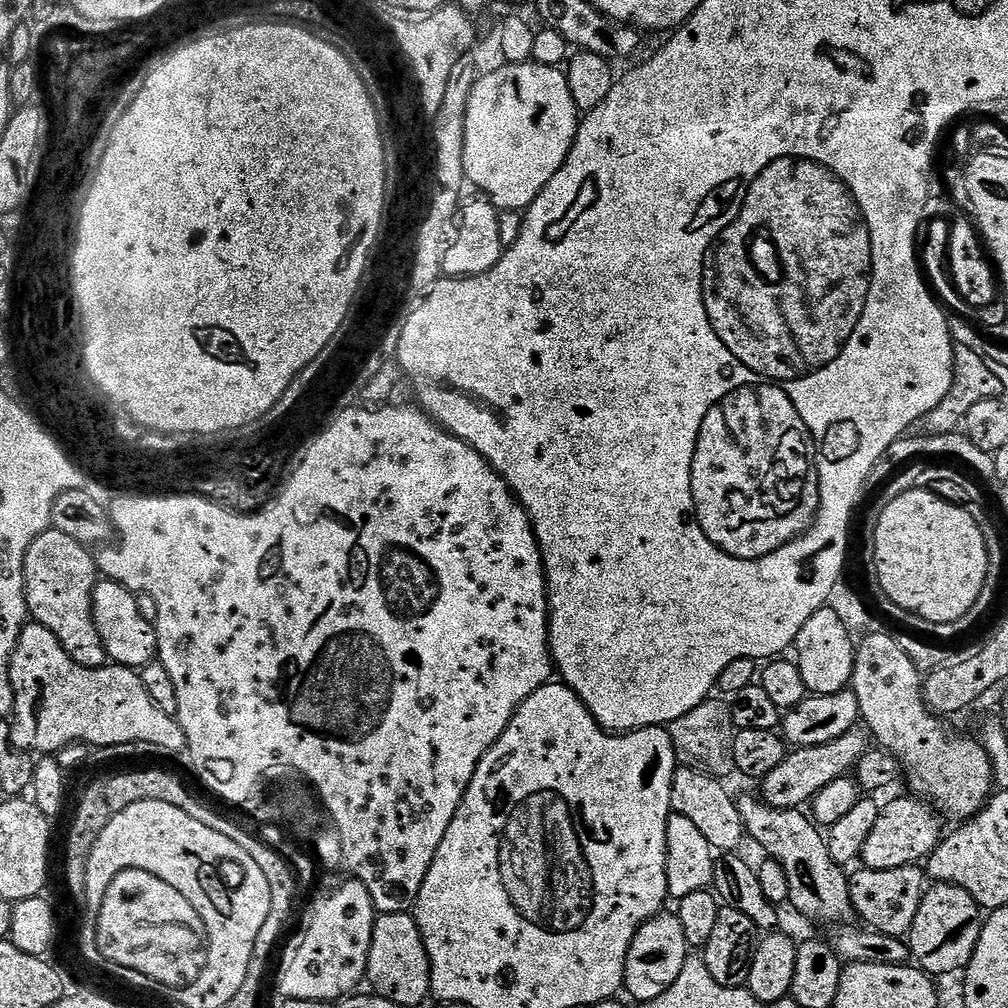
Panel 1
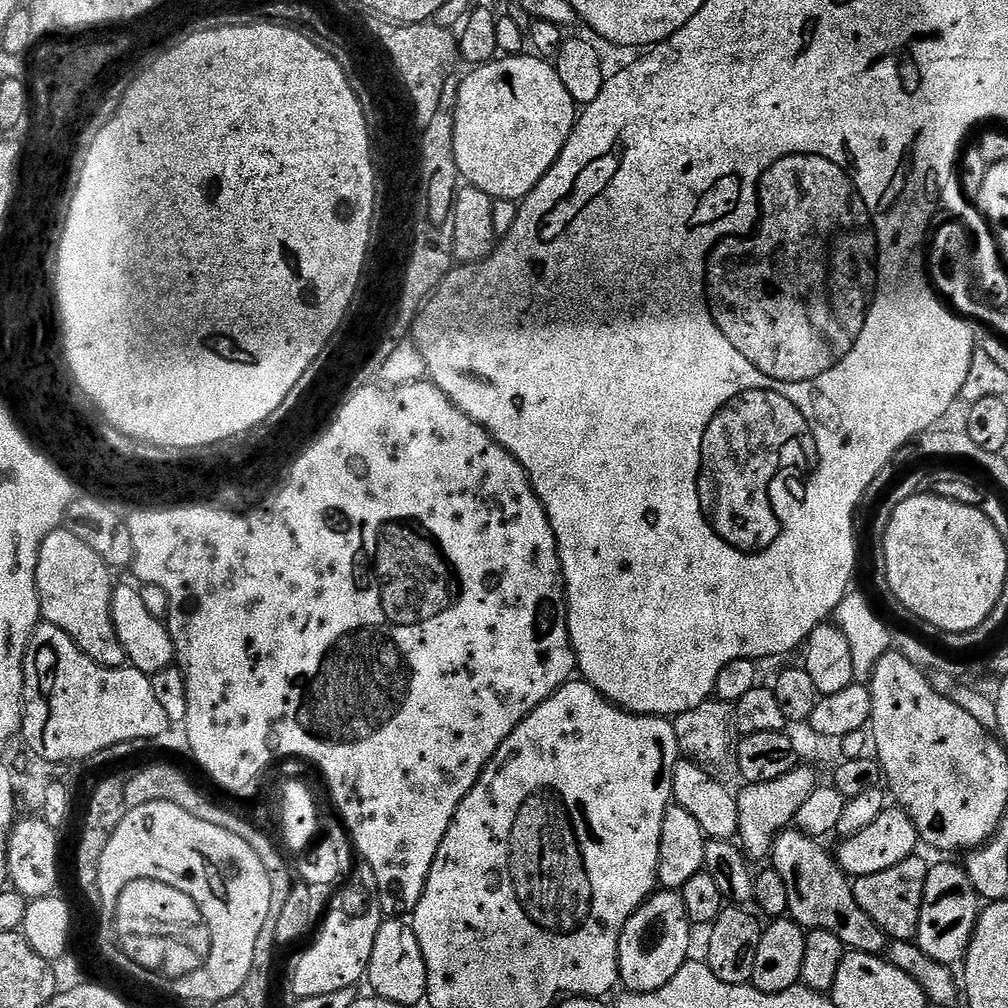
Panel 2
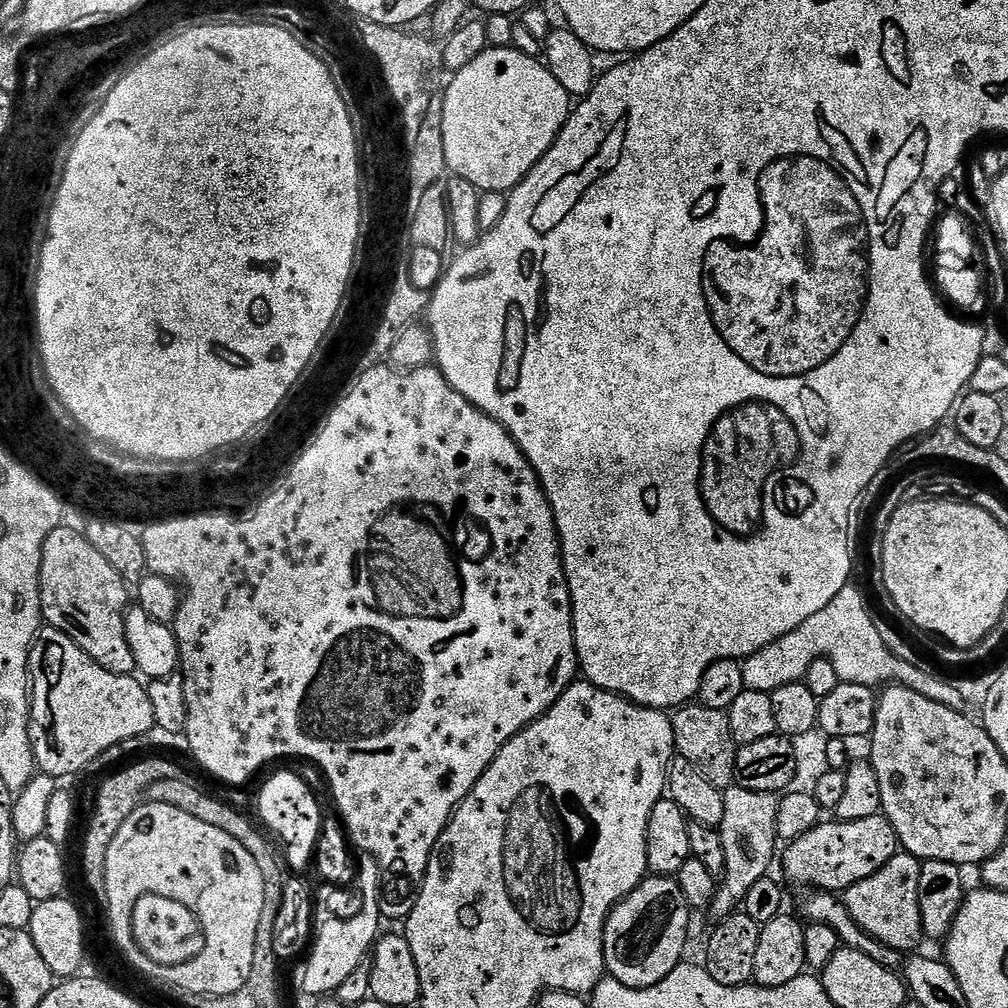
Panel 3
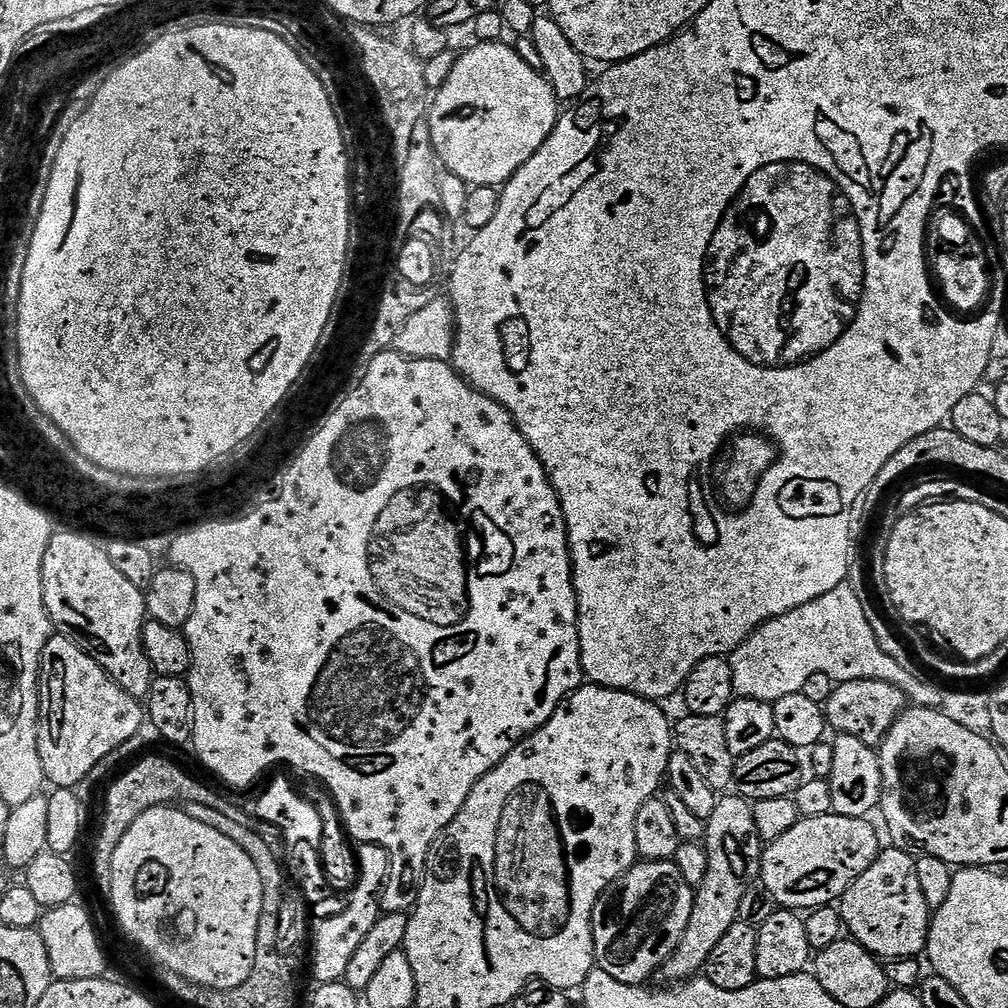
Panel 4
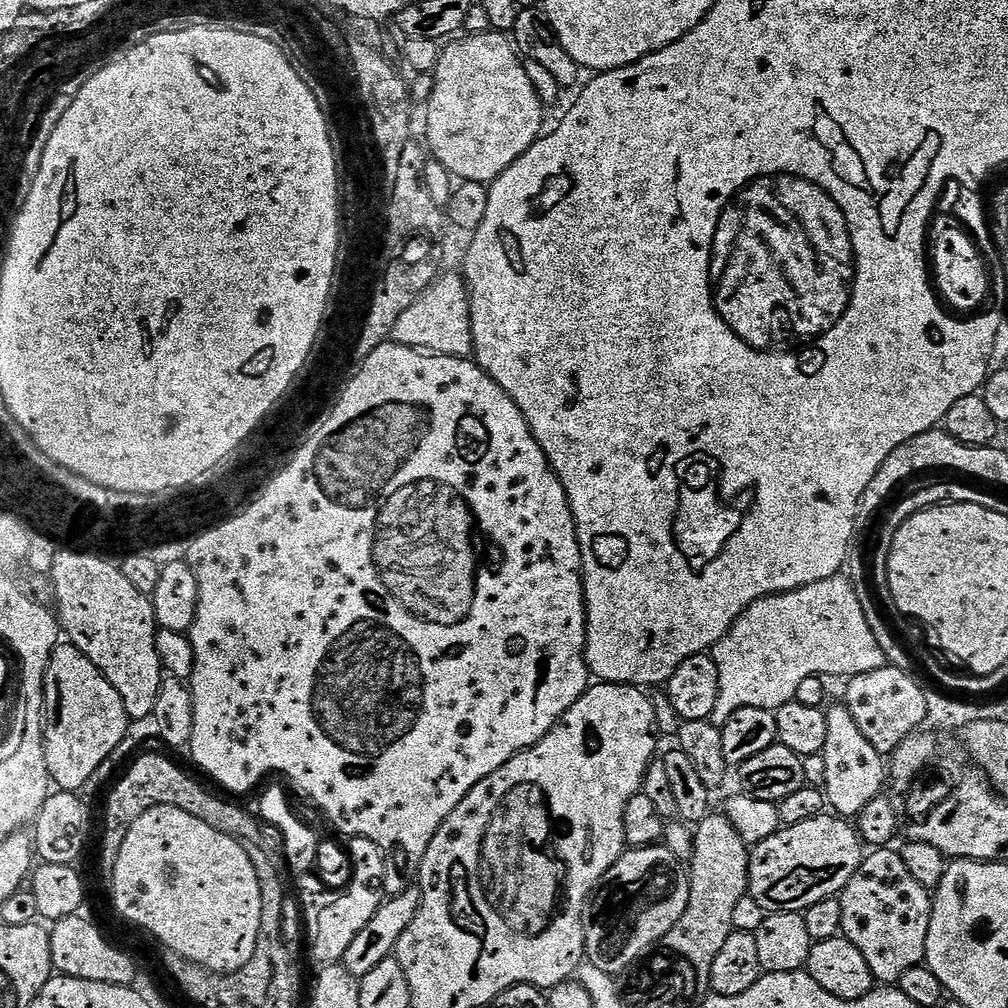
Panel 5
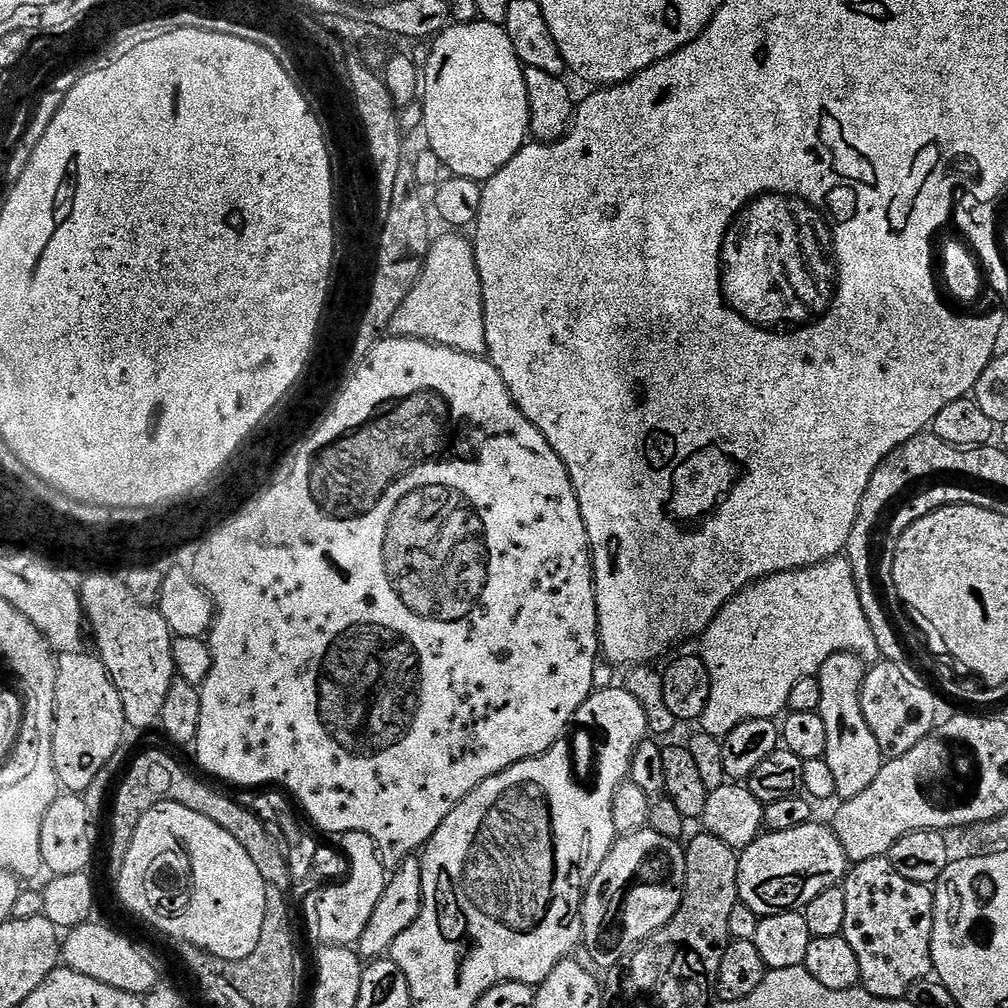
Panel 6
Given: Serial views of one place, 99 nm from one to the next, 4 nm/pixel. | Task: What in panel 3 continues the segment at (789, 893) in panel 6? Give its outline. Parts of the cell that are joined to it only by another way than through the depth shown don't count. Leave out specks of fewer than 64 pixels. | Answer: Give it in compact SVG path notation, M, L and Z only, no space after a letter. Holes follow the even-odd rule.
M877 814L861 820L843 822L821 822L806 834L791 841L788 848L783 849L784 872L792 884L801 884L807 890L819 890L833 894L843 894L850 886L862 882L862 878L870 878L898 851L898 841L894 834L894 826L890 826L883 814Z

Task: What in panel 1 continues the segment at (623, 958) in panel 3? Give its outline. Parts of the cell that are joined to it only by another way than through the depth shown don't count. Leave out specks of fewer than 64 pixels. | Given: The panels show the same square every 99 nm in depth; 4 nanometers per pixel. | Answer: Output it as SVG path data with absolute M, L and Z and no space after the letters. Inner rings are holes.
M661 914L650 918L634 934L634 942L630 942L630 950L626 958L623 991L629 992L637 1002L653 1000L658 994L666 994L670 986L682 974L682 966L688 961L690 949L686 942L686 934L682 931L682 922L678 922L675 914Z

